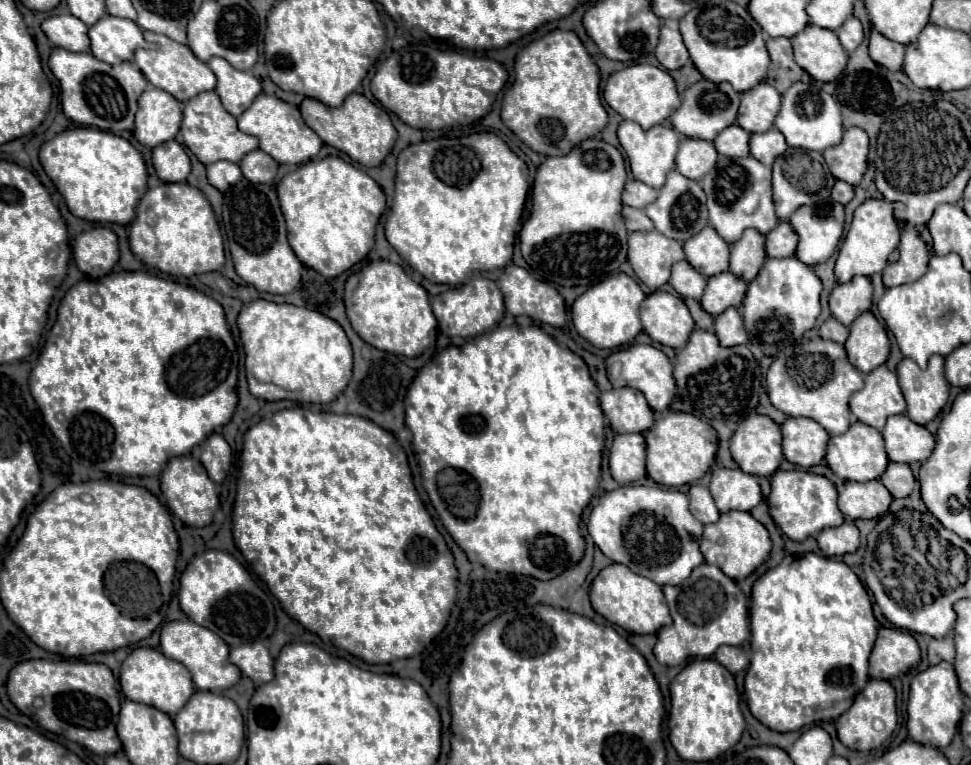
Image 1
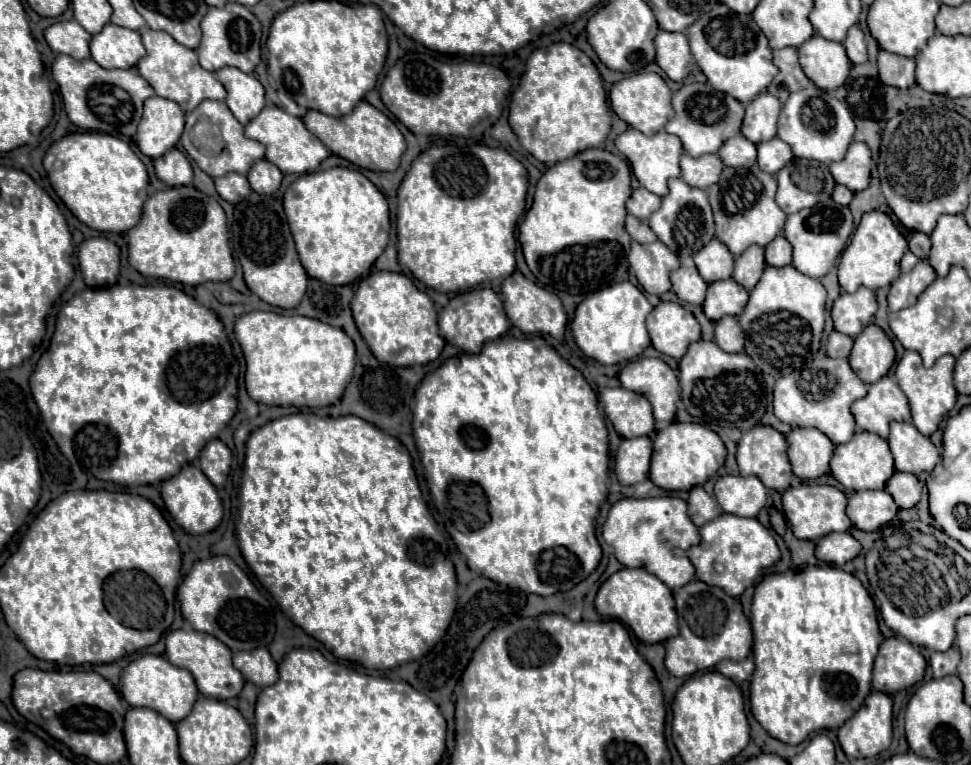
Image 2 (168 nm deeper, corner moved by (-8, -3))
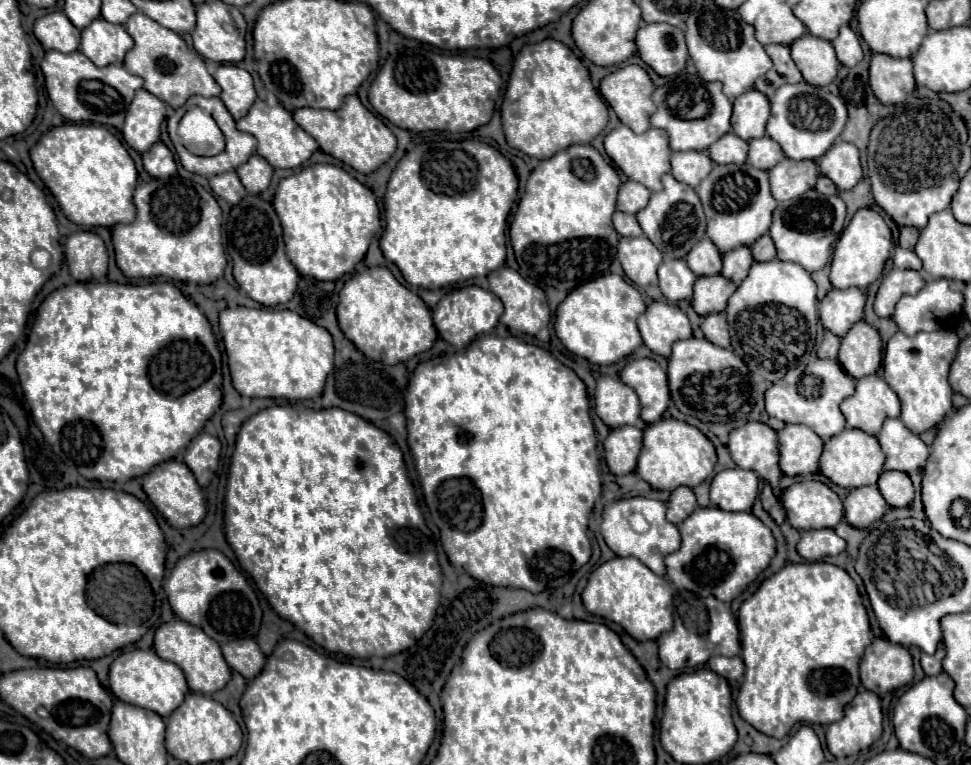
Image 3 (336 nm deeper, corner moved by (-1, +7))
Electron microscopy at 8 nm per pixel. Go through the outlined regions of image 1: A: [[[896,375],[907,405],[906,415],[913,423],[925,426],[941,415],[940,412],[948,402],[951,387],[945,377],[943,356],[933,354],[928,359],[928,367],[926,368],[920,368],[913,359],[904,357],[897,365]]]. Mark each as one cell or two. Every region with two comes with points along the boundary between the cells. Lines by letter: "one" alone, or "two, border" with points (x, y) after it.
A: one

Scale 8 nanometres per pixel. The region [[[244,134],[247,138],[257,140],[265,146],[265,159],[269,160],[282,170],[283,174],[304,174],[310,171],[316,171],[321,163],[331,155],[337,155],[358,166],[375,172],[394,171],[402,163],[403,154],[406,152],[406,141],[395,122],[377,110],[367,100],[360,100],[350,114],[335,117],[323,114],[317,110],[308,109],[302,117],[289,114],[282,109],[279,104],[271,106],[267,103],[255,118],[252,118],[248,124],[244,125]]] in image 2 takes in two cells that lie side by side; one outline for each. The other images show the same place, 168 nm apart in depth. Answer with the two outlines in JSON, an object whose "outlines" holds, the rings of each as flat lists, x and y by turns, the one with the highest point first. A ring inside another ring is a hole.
{"outlines":[[[360,100,350,114,335,117,317,110,308,109,302,116,305,127,328,148,331,155,337,155,358,166,375,172,394,171,402,163,406,152,406,141,395,122,377,110,367,100]],[[267,103,255,118,244,125,244,134,247,138,257,140,265,146,264,158,278,166,283,174,300,175,316,171,330,155,328,148,307,130,302,117,285,112,277,103,275,106]]]}

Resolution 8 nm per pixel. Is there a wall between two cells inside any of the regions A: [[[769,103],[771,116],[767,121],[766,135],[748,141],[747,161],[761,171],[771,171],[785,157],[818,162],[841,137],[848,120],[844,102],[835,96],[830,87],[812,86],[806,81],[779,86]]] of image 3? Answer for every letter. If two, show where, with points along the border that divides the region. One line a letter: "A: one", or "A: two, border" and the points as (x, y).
A: two, border (766, 135), (769, 135), (780, 146), (785, 156)

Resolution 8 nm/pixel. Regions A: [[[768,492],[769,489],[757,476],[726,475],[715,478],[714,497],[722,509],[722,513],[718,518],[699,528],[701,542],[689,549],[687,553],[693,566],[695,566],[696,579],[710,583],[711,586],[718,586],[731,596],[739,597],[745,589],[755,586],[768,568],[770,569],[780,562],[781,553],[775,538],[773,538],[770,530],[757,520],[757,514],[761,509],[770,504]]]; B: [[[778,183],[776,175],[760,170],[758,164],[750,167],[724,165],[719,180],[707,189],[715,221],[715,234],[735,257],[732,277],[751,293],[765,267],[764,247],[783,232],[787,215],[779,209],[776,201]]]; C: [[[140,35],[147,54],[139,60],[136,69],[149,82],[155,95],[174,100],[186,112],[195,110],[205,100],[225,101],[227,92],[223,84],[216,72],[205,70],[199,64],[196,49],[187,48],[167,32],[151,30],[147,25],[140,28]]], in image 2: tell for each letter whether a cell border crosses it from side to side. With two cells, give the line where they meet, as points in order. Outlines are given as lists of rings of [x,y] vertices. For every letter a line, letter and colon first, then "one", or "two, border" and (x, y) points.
A: two, border (722, 513), (739, 515), (756, 517)
B: two, border (763, 247), (753, 243), (735, 257)
C: one

